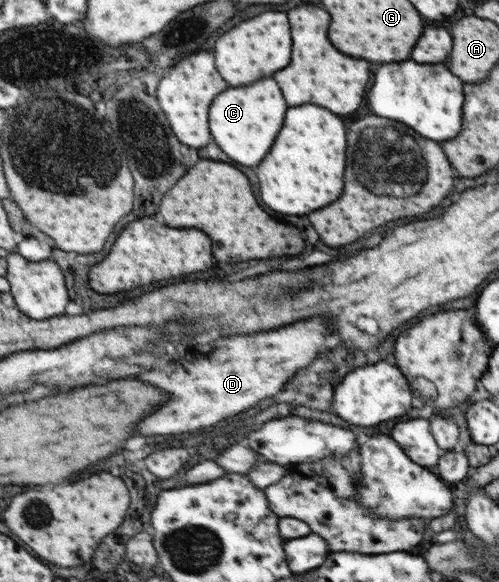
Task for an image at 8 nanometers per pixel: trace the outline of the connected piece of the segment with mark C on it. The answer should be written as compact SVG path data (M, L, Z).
M260 79L246 87L232 87L220 93L210 107L210 131L218 147L236 163L254 167L270 151L286 113L286 103L274 79Z

